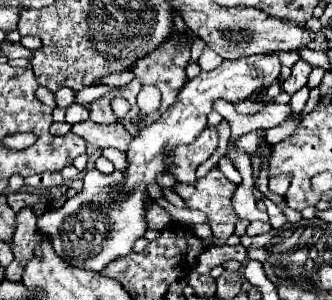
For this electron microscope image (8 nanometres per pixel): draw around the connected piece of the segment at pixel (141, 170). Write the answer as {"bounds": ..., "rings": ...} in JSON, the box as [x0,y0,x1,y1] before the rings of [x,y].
{"bounds":[38,55,280,271],"rings":[[[260,55],[260,57],[242,57],[240,61],[222,61],[220,67],[212,71],[202,71],[198,77],[190,79],[180,91],[176,103],[152,125],[142,127],[130,143],[128,151],[128,177],[120,171],[112,175],[102,175],[98,169],[92,169],[84,175],[84,189],[70,197],[64,207],[56,211],[46,211],[38,219],[38,229],[48,235],[52,241],[54,253],[62,257],[72,267],[102,271],[116,257],[128,255],[138,237],[146,231],[146,211],[144,197],[146,185],[154,183],[160,173],[164,173],[164,157],[176,145],[192,143],[202,129],[206,127],[208,113],[214,107],[216,99],[228,103],[238,103],[250,99],[252,93],[268,87],[280,77],[280,59],[278,55]]]}

